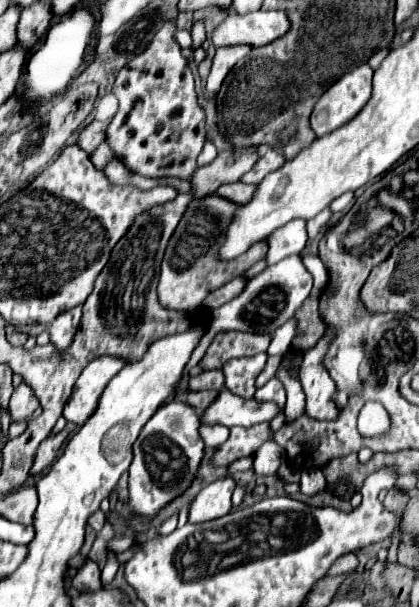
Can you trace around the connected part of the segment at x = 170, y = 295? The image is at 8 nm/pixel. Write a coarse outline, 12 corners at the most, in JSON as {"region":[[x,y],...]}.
{"region":[[195,199],[177,225],[159,303],[191,311],[267,253],[217,251],[239,205]]}

